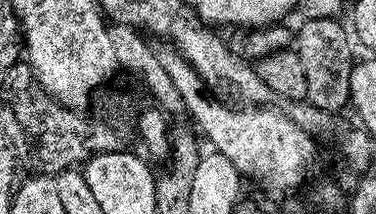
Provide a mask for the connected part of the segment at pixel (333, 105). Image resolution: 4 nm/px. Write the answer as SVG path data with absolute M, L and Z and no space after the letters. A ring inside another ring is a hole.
M338 18L305 21L304 23L298 24L297 30L293 35L293 50L301 57L301 66L305 69L307 82L306 102L312 103L317 109L332 113L339 113L339 110L343 106L346 108L351 101L351 68L353 66L351 43L353 47L353 39L349 34L348 28L346 26L343 28L340 23Z

